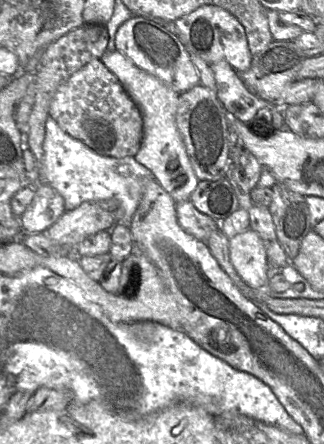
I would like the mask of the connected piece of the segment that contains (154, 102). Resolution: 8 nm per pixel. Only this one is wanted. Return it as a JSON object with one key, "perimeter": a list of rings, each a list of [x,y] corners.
{"perimeter":[[[118,50],[105,51],[100,60],[117,77],[142,114],[143,139],[139,151],[133,157],[152,172],[175,203],[190,200],[199,180],[193,171],[176,125],[175,116],[180,94],[137,67]]]}

